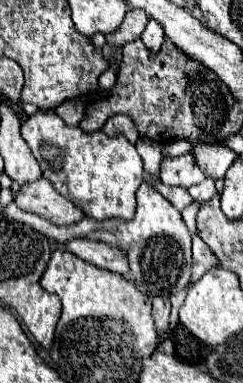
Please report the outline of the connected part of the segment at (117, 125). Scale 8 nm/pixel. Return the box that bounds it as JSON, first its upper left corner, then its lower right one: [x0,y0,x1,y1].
[103,114,139,144]

